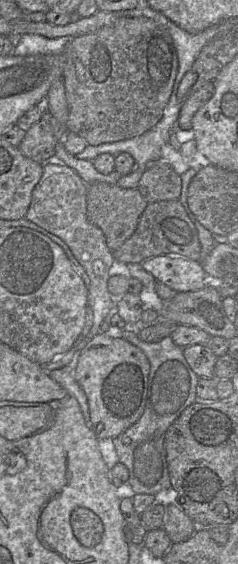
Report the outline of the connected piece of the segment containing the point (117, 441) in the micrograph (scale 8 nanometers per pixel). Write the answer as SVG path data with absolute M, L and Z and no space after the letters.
M110 326L106 333L110 337L124 339L141 349L150 363L150 373L147 402L142 416L120 436L114 438L113 443L119 462L128 468L128 483L135 494L156 495L161 490L171 487L166 460L166 432L180 414L196 402L196 388L200 377L187 363L183 355L184 348L177 346L171 336L156 343L147 343L142 341L138 334L123 329Z

